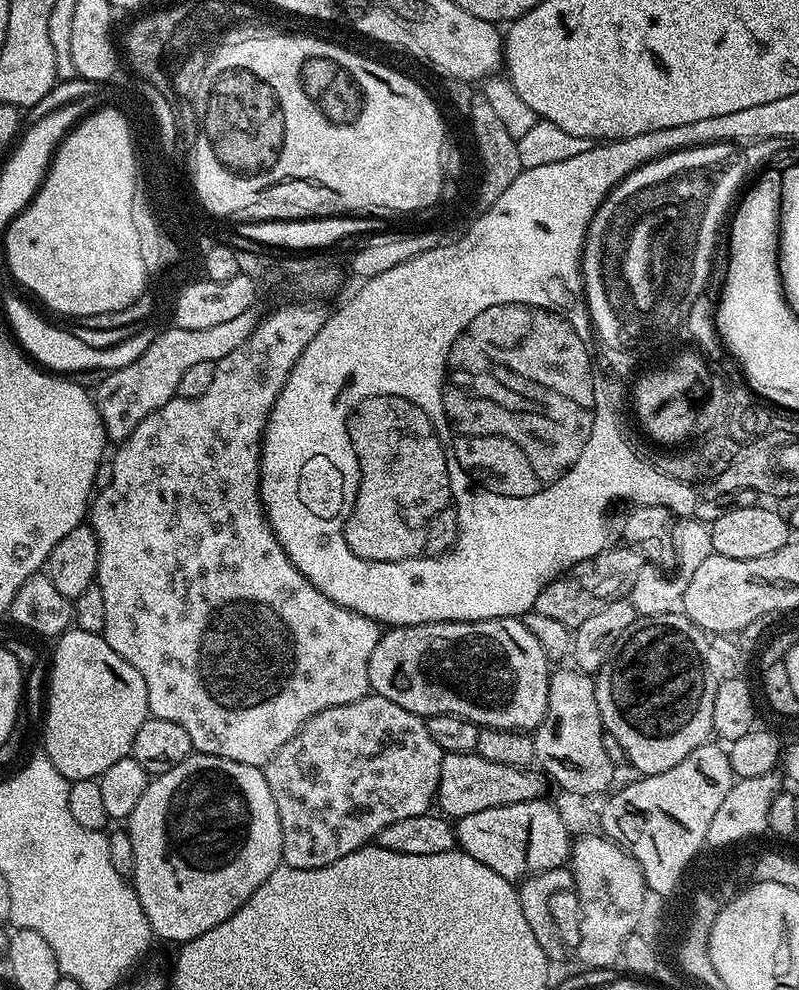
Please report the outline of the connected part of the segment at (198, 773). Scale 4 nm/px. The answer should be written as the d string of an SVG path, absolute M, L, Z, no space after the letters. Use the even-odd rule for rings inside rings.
M193 754L178 762L174 770L166 770L166 774L151 777L142 798L138 798L138 806L134 806L134 810L127 818L126 831L130 842L134 844L134 870L130 880L136 889L138 902L142 902L142 910L153 933L159 939L161 936L164 940L173 940L173 945L176 946L198 938L198 934L206 934L206 930L214 930L214 926L226 922L226 918L237 912L250 898L250 894L254 894L254 890L258 890L258 886L262 886L262 882L266 882L266 878L270 878L270 874L274 874L274 870L281 867L284 859L282 822L278 818L278 806L274 806L274 796L270 794L270 786L264 777L264 768L246 766L242 762L230 762L226 758L217 756Z

